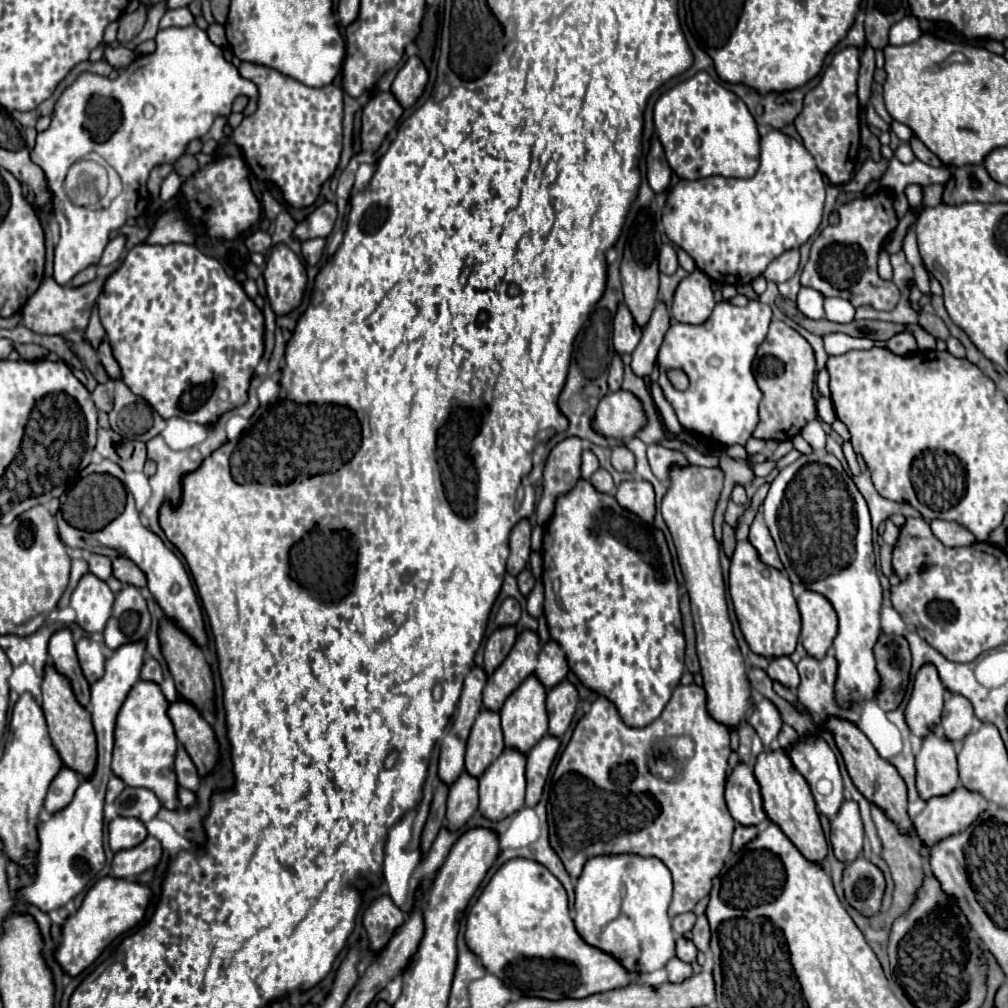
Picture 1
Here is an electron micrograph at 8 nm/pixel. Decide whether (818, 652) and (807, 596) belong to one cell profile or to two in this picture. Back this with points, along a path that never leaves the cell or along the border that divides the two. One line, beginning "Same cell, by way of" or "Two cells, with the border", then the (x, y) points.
Same cell, by way of (809, 627)

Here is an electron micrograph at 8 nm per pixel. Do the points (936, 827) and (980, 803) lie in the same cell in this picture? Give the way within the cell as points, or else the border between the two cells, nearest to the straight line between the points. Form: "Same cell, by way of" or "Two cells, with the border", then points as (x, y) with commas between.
Same cell, by way of (958, 816)

